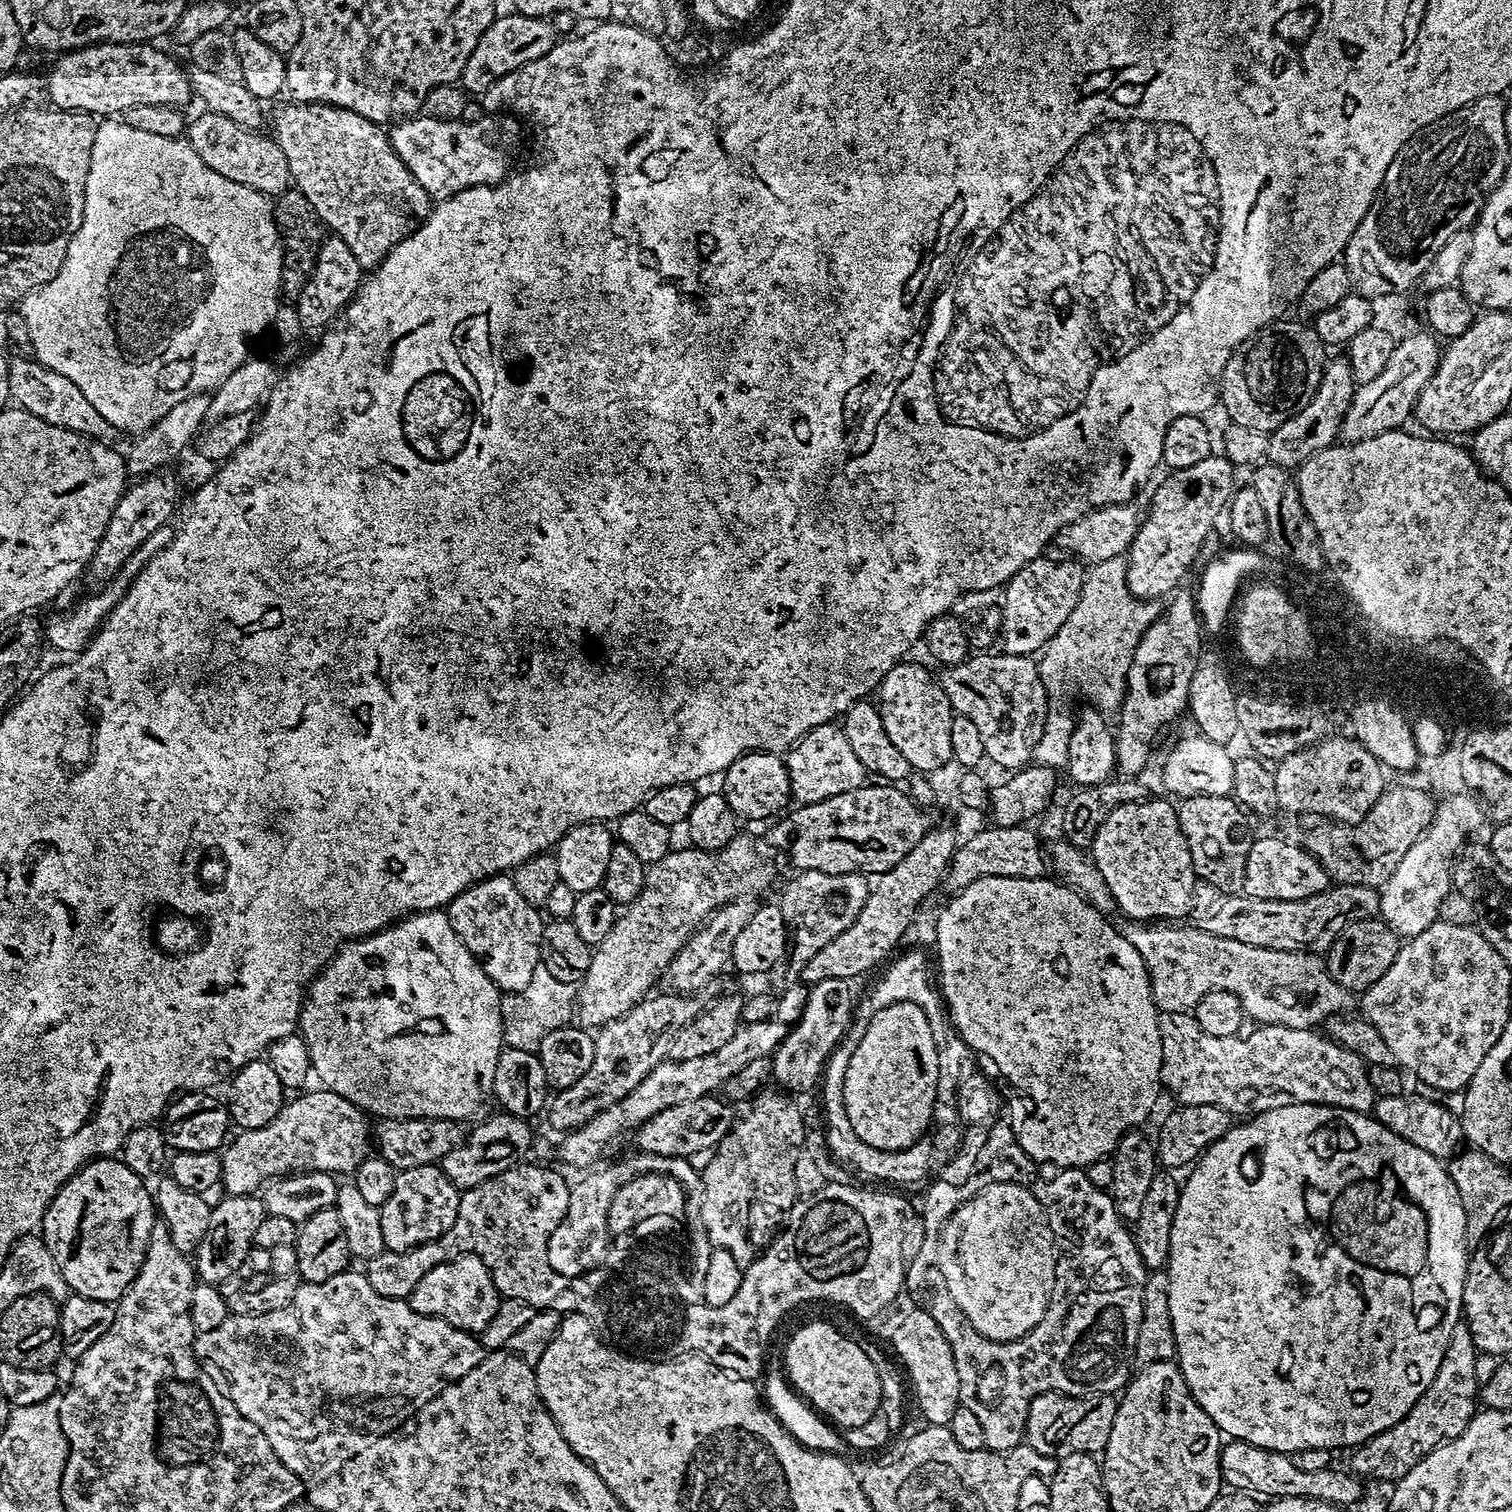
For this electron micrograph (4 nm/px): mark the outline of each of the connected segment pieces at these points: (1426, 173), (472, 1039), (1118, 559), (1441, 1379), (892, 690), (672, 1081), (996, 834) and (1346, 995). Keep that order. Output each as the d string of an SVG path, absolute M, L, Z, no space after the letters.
M1503 95L1478 98L1418 130L1411 140L1400 147L1382 178L1371 206L1344 248L1342 263L1345 268L1350 264L1352 268L1360 268L1360 260L1364 260L1364 264L1376 264L1384 276L1392 272L1392 280L1396 280L1396 284L1408 284L1408 280L1423 281L1424 272L1430 262L1434 262L1434 254L1438 254L1438 250L1442 250L1454 234L1471 229L1486 197L1500 185L1500 179L1510 167L1510 138L1504 132L1505 103Z
M447 911L414 912L390 924L372 936L361 936L358 940L350 940L340 951L320 969L316 979L307 985L304 1005L300 1011L299 1035L304 1037L312 1072L321 1080L323 1087L329 1092L346 1098L351 1104L376 1118L446 1118L457 1122L475 1121L485 1115L484 1107L493 1099L492 1083L494 1082L494 1066L498 1064L498 1054L505 1047L502 1030L502 1014L500 1013L501 991L482 970L480 963L473 958L470 950L454 934L454 926L450 926Z
M1121 555L1095 563L1084 577L1081 596L1061 629L1038 656L1040 677L1048 691L1048 717L1042 738L1036 746L1037 765L1057 770L1067 765L1067 744L1074 727L1074 712L1068 703L1081 692L1097 709L1119 709L1128 686L1128 671L1134 650L1144 631L1160 615L1159 603L1139 600L1130 594L1126 582L1127 559Z
M1459 1322L1450 1334L1450 1342L1434 1382L1418 1398L1418 1402L1394 1426L1382 1430L1377 1436L1365 1440L1355 1449L1351 1471L1357 1477L1368 1480L1401 1480L1426 1454L1448 1440L1454 1440L1463 1434L1467 1424L1478 1412L1478 1383L1475 1378L1474 1364L1476 1347L1467 1323Z
M908 663L895 664L881 682L878 689L880 717L882 726L886 726L886 738L894 742L894 747L906 757L913 770L931 774L953 759L950 726L954 713L939 679L922 665Z
M775 1018L741 1023L740 1029L730 1038L730 1042L725 1042L719 1050L714 1050L714 1054L706 1054L703 1058L686 1058L685 1060L665 1059L663 1064L659 1064L626 1098L614 1102L606 1110L602 1110L590 1122L569 1132L563 1137L560 1144L560 1156L572 1168L591 1169L596 1159L615 1142L619 1136L635 1133L654 1114L666 1110L670 1106L678 1106L678 1102L690 1102L694 1098L715 1093L723 1089L725 1082L730 1078L730 1074L738 1074L742 1066L754 1062L754 1058L769 1058L772 1053L779 1048L780 1043L788 1036L789 1025L778 1022Z
M987 826L981 832L976 832L968 841L957 847L948 864L943 877L943 887L949 888L949 893L961 892L970 882L994 878L995 876L1009 876L1010 878L1026 878L1039 880L1046 872L1046 852L1040 849L1040 840L1028 829L1028 826L1014 828L997 828Z
M1127 918L1117 919L1115 926L1136 947L1138 954L1142 954L1144 965L1148 968L1148 976L1152 980L1152 997L1154 998L1157 1009L1164 1014L1169 1012L1188 1012L1196 1007L1196 1003L1200 1001L1202 994L1210 994L1210 990L1230 990L1234 994L1238 994L1245 1013L1254 1017L1260 1024L1281 1024L1282 1026L1290 1026L1291 1028L1315 1029L1317 1026L1331 1020L1333 1016L1347 1013L1349 1011L1347 1008L1351 1006L1352 1000L1354 1000L1353 993L1346 991L1342 986L1338 986L1338 982L1334 982L1334 978L1328 973L1328 965L1325 957L1314 952L1283 952L1282 950L1266 950L1258 946L1246 946L1246 942L1234 942L1234 938L1218 938L1214 934L1203 932L1198 926L1192 926L1192 928L1176 928L1180 926L1145 926L1143 923L1133 922Z

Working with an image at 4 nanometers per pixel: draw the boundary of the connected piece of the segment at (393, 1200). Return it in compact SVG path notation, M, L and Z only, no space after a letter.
M427 1164L426 1166L410 1166L401 1168L394 1178L394 1190L390 1198L379 1207L382 1218L382 1242L389 1252L410 1252L421 1248L423 1244L434 1242L454 1226L454 1218L458 1218L458 1206L460 1205L460 1189L440 1170L439 1164Z

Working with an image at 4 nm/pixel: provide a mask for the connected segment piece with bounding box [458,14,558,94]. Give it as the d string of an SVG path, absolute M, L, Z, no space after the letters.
M511 14L497 15L492 25L478 38L478 46L474 46L474 54L466 58L466 66L458 81L465 93L484 92L487 88L496 88L500 79L506 74L517 72L522 66L542 58L558 42L558 36L552 30L547 19L538 16Z

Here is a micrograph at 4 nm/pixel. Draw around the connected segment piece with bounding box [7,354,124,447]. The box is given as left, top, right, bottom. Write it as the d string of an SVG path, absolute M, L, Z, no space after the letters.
M16 354L9 359L7 388L9 399L17 407L34 414L44 422L50 422L52 426L58 426L59 429L68 429L71 432L89 436L108 447L119 445L118 442L124 438L121 429L107 422L106 418L103 418L102 414L99 414L98 410L95 410L94 406L87 401L86 394L83 394L74 382L70 382L70 378L50 370L49 367L31 357Z

